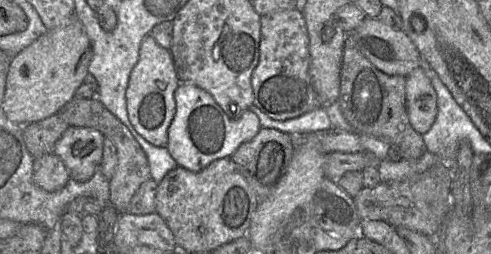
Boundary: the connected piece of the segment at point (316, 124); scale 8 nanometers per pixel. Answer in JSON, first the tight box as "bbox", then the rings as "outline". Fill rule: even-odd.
{"bbox":[249,105,335,134],"outline":[[[252,105],[249,110],[257,115],[261,127],[273,128],[286,134],[308,134],[318,131],[335,129],[331,125],[325,108],[317,108],[297,118],[285,121],[277,121],[269,118],[254,105]]]}

